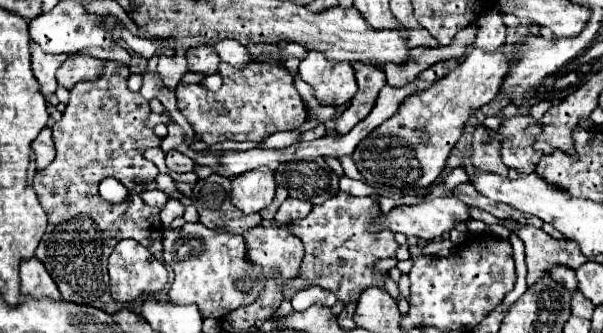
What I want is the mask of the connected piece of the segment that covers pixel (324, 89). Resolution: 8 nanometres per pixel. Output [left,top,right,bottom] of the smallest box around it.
[300,52,356,106]

